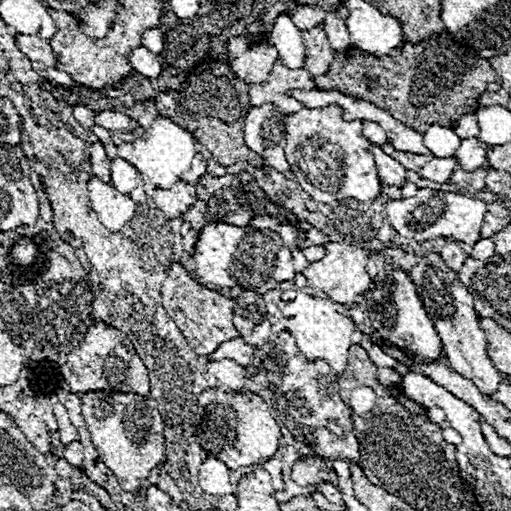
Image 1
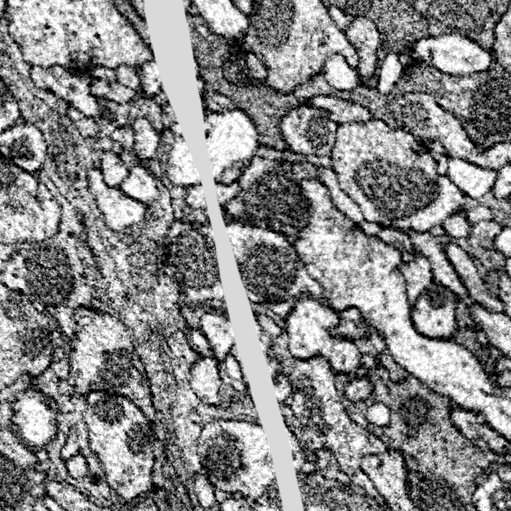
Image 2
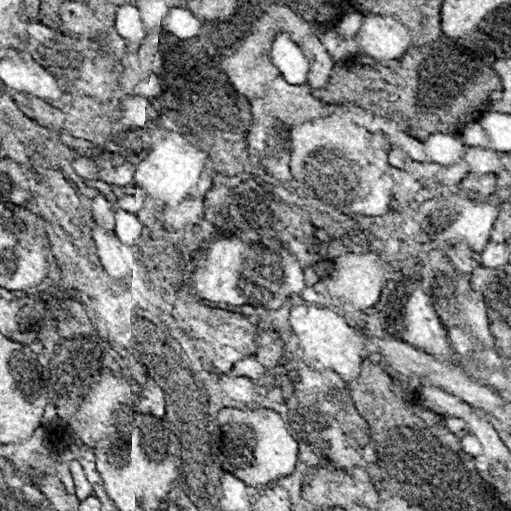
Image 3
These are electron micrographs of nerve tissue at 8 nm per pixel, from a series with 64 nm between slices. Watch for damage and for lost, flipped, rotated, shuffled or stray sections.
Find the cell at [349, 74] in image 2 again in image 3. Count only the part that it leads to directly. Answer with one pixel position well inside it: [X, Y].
[285, 53]

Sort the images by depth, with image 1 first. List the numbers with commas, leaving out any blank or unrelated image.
1, 3, 2

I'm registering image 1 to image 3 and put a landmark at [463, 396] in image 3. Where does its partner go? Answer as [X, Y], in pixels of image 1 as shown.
[448, 387]

